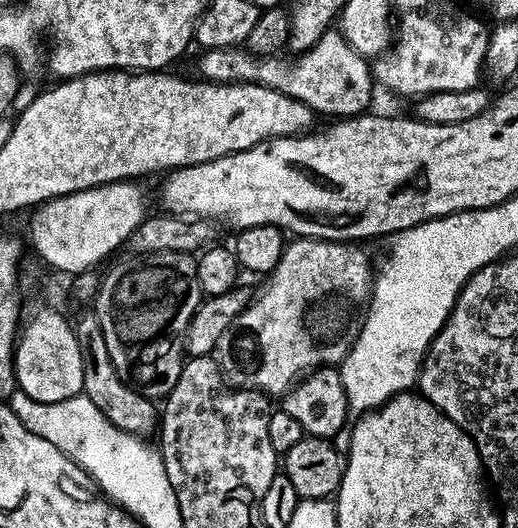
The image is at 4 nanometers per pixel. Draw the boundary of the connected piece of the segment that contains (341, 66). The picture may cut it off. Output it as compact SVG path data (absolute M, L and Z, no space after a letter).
M327 34L314 45L308 52L295 55L294 60L286 60L282 56L266 56L259 63L257 60L246 54L242 48L214 48L203 51L198 60L197 75L207 82L216 84L232 84L235 82L254 82L265 85L267 88L276 89L286 96L296 98L304 102L319 117L326 118L349 118L361 116L367 111L370 104L370 95L376 89L376 81L372 75L371 65L366 64L364 57L358 53L359 49L353 44L347 44L341 35Z

